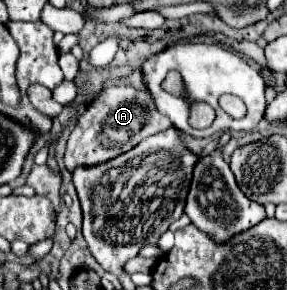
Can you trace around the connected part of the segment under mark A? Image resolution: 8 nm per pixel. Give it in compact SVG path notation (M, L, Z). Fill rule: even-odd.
M107 87L101 89L97 93L93 93L93 97L87 103L85 113L81 113L77 117L77 125L69 135L67 141L67 149L65 149L65 169L69 173L73 173L77 167L91 167L91 165L101 165L101 161L111 161L111 157L119 157L123 153L127 153L129 149L133 149L135 145L139 145L143 139L163 131L171 127L171 121L167 117L163 117L153 103L153 97L147 89L135 89L135 87Z

